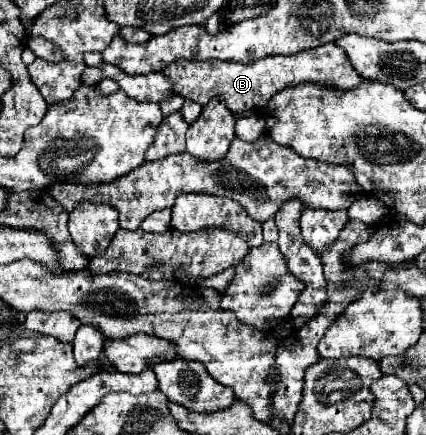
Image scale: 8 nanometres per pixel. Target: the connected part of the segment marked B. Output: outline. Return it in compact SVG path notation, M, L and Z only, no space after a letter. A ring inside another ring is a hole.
M324 44L292 56L264 56L252 64L240 64L234 60L176 60L174 64L168 64L162 74L172 82L172 92L202 106L214 96L224 96L228 108L236 116L258 112L272 98L272 94L306 80L332 84L334 88L354 88L362 80L356 70L352 70L344 50L336 44Z

